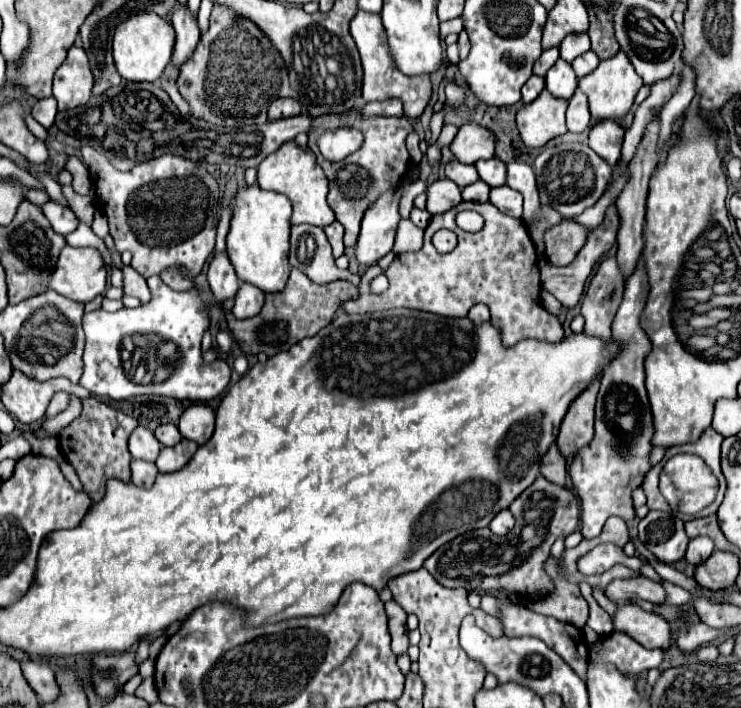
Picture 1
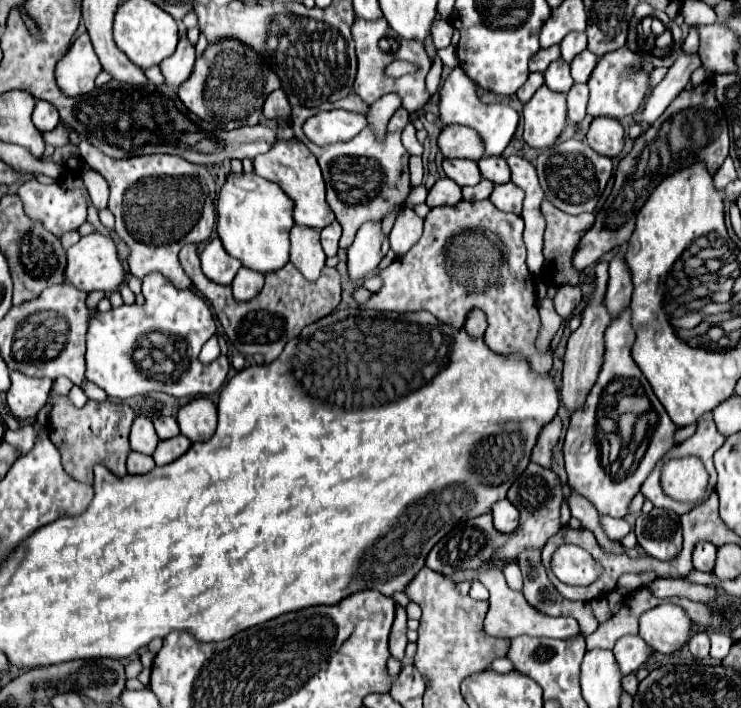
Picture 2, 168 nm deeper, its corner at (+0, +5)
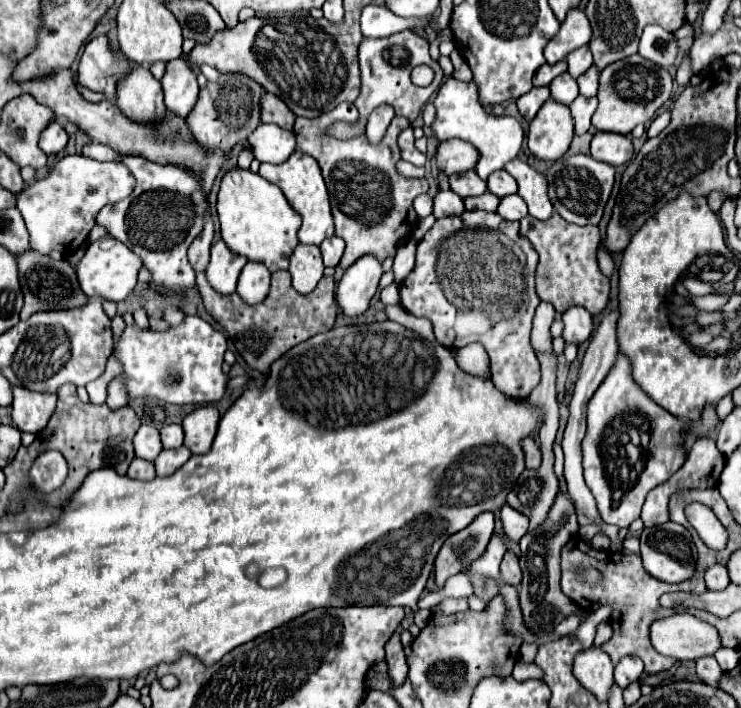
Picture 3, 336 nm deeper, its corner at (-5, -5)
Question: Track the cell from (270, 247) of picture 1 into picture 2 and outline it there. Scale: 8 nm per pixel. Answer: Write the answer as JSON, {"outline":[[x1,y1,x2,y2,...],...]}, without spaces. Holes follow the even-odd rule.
{"outline":[[230,173,226,177,226,183,222,185,216,203,216,213,218,213,216,231,220,235,224,249,232,257,240,259,244,265,240,267,238,275,232,281,232,291,236,301,254,299,264,285,262,273,276,271,288,263,288,251,290,251,288,233,294,225,292,209,294,209,292,199,276,183,264,181,256,173,240,173,240,175]]}

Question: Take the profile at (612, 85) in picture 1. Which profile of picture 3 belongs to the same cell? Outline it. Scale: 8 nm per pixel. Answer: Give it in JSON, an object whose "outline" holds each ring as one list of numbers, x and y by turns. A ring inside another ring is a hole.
{"outline":[[631,55,623,61,607,65,601,71,599,79,599,107,593,115,593,127,597,131,613,131,621,135,629,135,635,129,635,125,651,121,655,111,671,97,673,85,673,79,667,69,657,67,641,55]]}

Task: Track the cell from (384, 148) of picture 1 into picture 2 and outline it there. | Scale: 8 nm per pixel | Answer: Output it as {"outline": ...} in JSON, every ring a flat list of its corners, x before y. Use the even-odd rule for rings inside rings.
{"outline":[[350,93,350,97,344,97,342,101,336,101,336,103,324,103,322,107,314,107,314,109,294,107,292,109,292,129,294,129,294,137,298,141,302,141,320,163,320,169,322,169,322,175,326,181,326,201,328,201,330,209,334,211,336,221,342,225,340,247,348,249,352,245,360,225,364,225,368,221,372,221,372,223,382,221,386,215,394,213,394,209,398,205,404,205,404,201,412,189,410,173,408,173,408,157,410,155,400,141,400,133,402,133,404,125,408,123,408,111,400,107,392,115,384,141,376,141,374,133,366,127,352,141,322,145,322,147,314,145,302,133,302,123,317,114,320,109,334,109,334,107,342,107,342,109,358,111,358,113,368,111,368,105,356,93]]}

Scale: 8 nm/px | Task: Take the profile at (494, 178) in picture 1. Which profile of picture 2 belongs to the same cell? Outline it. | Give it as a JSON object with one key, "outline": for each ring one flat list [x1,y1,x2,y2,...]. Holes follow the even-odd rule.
{"outline":[[482,157,478,161,480,173,484,179,490,179,492,183,508,183,510,181,510,167,504,157]]}

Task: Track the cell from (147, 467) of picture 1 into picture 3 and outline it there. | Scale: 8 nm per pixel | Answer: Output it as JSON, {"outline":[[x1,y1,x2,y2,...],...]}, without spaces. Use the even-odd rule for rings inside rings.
{"outline":[[133,459,133,463,129,465,127,475,129,475,131,479,149,481,149,479,155,479,155,467,153,467,151,461,145,461,145,459]]}

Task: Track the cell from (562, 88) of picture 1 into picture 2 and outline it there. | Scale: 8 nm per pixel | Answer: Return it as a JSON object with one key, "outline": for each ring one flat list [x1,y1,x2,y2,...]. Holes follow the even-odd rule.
{"outline":[[562,59,554,61,554,63,546,69,544,77,546,77,546,85,548,85,552,91,562,91,562,93,566,93,566,91,570,91,570,87,574,85,572,75,570,75,570,65,568,65,566,61,562,61]]}

